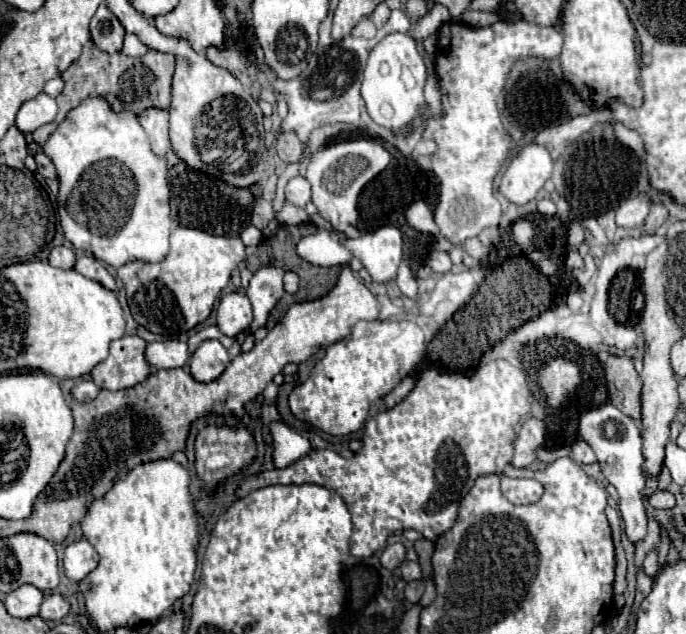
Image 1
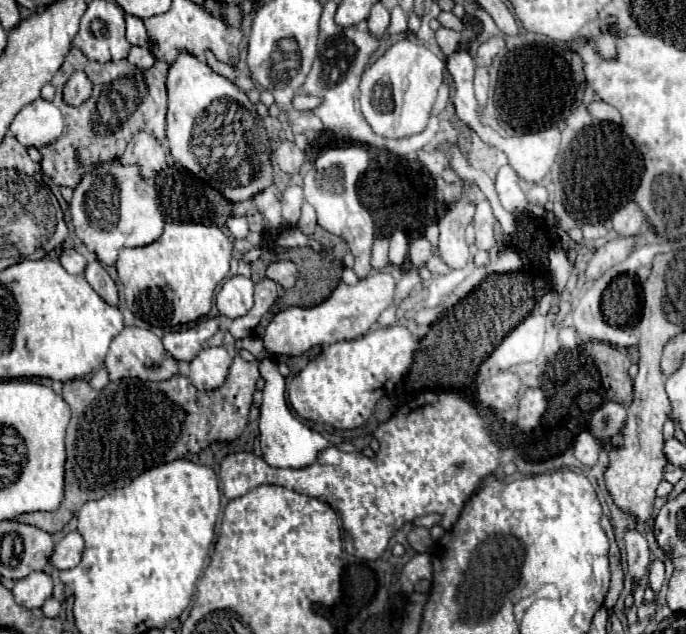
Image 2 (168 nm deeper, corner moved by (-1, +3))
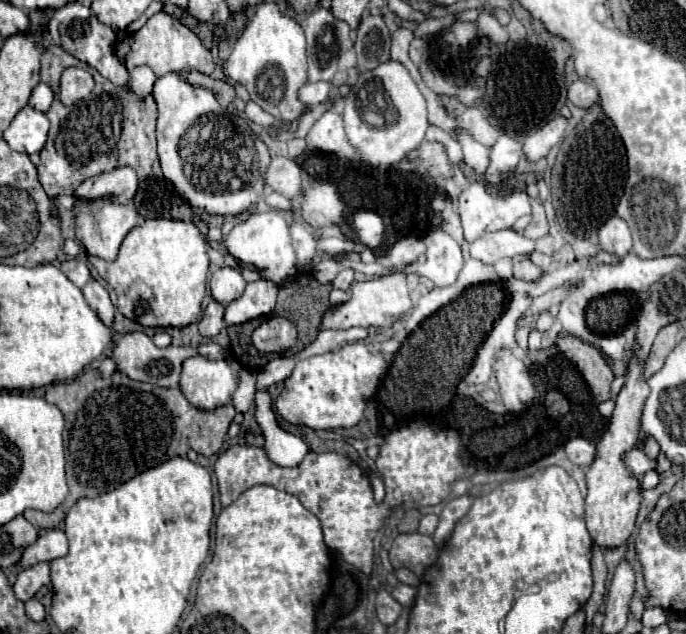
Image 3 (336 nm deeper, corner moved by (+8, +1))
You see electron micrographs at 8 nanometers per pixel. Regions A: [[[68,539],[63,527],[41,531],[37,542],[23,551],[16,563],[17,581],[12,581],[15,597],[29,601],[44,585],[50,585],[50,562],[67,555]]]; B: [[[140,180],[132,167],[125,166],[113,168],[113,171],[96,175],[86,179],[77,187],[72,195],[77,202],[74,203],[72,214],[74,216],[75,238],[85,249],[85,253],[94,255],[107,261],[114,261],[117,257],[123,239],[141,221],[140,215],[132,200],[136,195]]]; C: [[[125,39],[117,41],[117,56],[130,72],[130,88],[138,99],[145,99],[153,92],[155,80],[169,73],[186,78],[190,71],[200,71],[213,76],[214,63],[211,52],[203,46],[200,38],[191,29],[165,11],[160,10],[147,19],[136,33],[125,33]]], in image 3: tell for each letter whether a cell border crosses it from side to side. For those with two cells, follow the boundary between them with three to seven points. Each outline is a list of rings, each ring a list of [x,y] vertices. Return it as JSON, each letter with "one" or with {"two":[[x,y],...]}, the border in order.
{"A":{"two":[[49,562],[41,561],[27,568],[17,570]]},"B":{"two":[[77,201],[88,202],[107,197],[115,202],[131,202]]},"C":{"two":[[130,72],[136,66],[146,65],[157,77]]}}

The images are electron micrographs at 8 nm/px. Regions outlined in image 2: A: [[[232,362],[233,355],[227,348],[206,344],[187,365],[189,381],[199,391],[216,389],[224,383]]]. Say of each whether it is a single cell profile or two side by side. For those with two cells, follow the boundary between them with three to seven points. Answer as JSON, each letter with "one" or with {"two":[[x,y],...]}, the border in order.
{"A":"one"}

